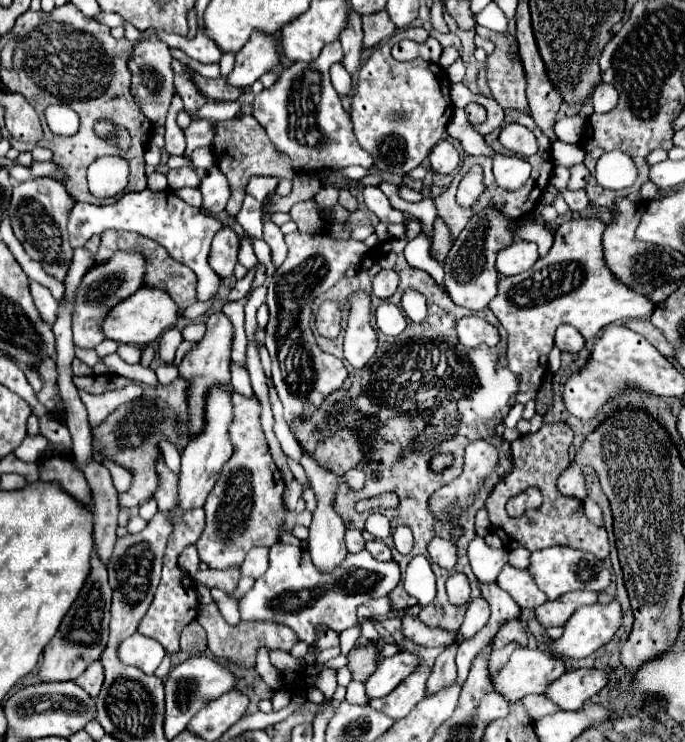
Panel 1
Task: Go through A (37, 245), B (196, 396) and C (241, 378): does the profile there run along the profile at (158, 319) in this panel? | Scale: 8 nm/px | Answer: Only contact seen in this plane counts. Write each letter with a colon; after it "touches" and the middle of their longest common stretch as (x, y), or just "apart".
A: apart
B: apart
C: apart

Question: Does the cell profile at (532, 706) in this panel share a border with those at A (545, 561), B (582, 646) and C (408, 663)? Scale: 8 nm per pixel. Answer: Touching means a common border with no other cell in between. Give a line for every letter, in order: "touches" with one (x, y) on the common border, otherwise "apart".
A: apart
B: apart
C: apart

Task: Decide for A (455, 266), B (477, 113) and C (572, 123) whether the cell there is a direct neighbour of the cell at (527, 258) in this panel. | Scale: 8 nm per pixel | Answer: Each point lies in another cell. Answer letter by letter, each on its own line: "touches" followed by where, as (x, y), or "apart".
A: touches (497, 254)
B: apart
C: apart

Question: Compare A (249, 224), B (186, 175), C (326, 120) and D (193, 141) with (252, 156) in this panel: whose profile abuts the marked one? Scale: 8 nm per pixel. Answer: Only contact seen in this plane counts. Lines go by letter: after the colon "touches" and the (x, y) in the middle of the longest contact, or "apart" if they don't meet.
A: touches (240, 205)
B: apart
C: touches (274, 144)
D: touches (214, 135)

